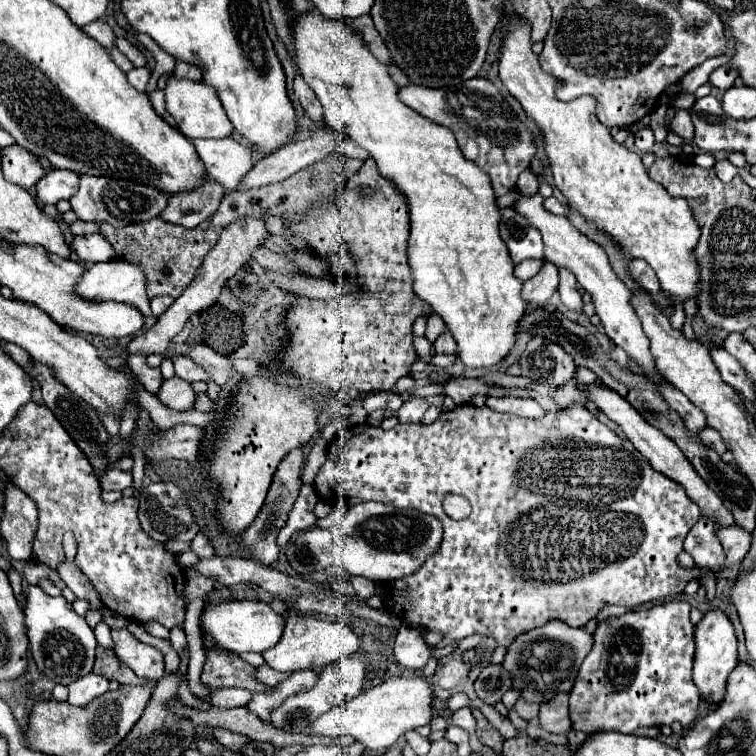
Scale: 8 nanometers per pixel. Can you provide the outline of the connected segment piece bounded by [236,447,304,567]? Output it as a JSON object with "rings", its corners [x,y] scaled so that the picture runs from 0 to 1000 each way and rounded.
{"rings":[[[386,594],[368,615],[365,626],[362,626],[362,634],[360,634],[360,642],[357,642],[357,649],[354,649],[354,657],[352,657],[352,665],[349,671],[344,673],[344,681],[336,687],[333,697],[320,708],[320,716],[317,716],[317,724],[315,724],[315,734],[317,737],[328,737],[333,742],[339,742],[341,747],[360,747],[365,739],[368,739],[368,721],[365,721],[365,708],[368,702],[378,694],[381,689],[381,681],[394,660],[394,652],[397,652],[397,623],[399,623],[399,615],[402,615],[402,599],[399,594]]]}

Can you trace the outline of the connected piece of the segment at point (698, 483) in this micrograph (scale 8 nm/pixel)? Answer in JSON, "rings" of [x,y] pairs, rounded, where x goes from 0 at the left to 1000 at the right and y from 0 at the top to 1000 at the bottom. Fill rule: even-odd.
{"rings":[[[788,507],[775,509],[775,515],[780,520],[780,528],[788,533],[788,538],[794,544],[799,544],[810,557],[815,557],[825,567],[825,573],[833,581],[833,586],[860,610],[860,615],[868,618],[868,623],[881,626],[886,634],[894,634],[894,639],[899,639],[907,647],[910,657],[929,673],[929,681],[942,684],[952,697],[960,697],[960,694],[971,692],[968,679],[963,679],[963,673],[958,673],[955,663],[942,652],[942,647],[937,647],[937,642],[931,639],[931,634],[915,620],[915,615],[907,610],[905,599],[894,591],[894,586],[889,586],[868,565],[857,562],[857,557],[852,557],[852,552],[847,552],[847,546],[841,546],[841,541],[836,541],[836,536],[831,536],[831,530],[825,530],[825,525],[820,525],[815,517],[810,517],[810,515],[799,512],[799,509],[788,509]]]}

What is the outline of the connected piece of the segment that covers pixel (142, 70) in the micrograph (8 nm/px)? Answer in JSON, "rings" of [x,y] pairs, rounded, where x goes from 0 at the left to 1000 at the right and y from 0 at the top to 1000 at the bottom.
{"rings":[[[180,89],[180,91],[175,91],[169,97],[169,110],[177,118],[183,118],[183,120],[190,120],[193,118],[196,104],[198,104],[198,91],[193,91],[193,89]]]}

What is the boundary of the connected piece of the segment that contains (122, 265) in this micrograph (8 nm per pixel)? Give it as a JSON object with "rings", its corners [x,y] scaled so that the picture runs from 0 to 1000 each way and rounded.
{"rings":[[[140,345],[140,348],[124,348],[119,356],[114,356],[101,377],[101,390],[114,398],[156,398],[156,401],[172,401],[177,403],[188,417],[198,419],[198,398],[193,393],[193,377],[190,377],[190,361],[183,351],[175,351],[169,345]]]}

